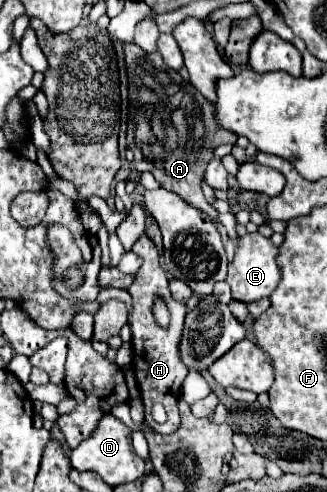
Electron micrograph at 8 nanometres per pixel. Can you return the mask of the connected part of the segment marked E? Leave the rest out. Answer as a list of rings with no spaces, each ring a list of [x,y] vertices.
[[[245,234],[241,238],[241,246],[235,252],[233,262],[229,264],[229,272],[227,272],[227,282],[231,286],[233,298],[241,300],[245,304],[259,300],[259,298],[269,298],[271,292],[277,288],[279,280],[281,280],[281,272],[275,264],[275,254],[277,248],[271,244],[269,238],[263,238],[261,234]]]

